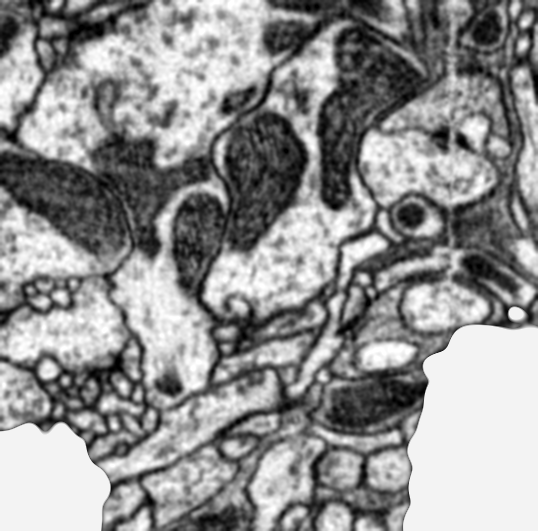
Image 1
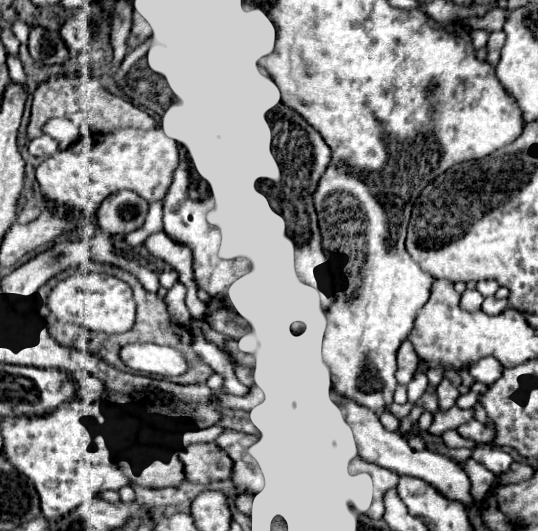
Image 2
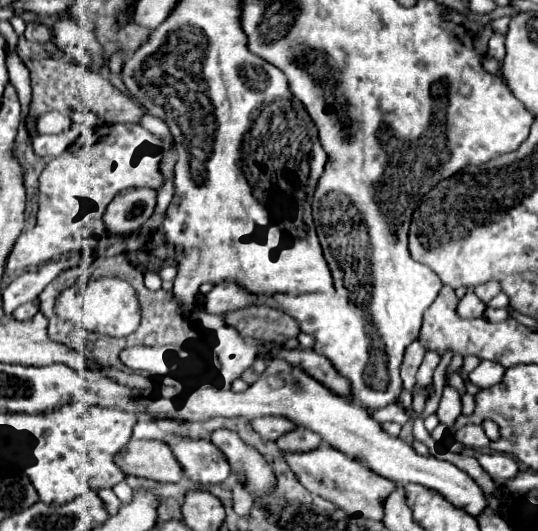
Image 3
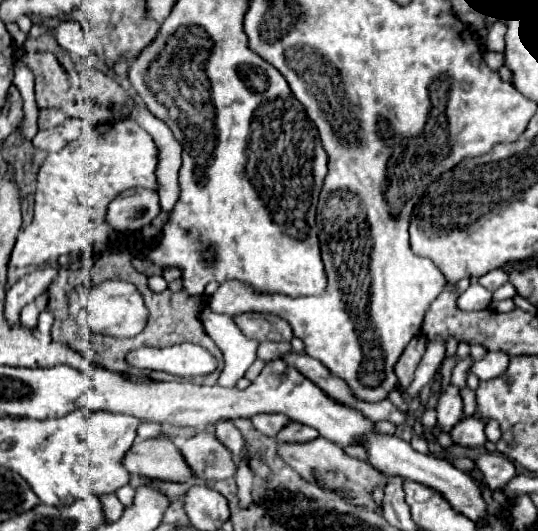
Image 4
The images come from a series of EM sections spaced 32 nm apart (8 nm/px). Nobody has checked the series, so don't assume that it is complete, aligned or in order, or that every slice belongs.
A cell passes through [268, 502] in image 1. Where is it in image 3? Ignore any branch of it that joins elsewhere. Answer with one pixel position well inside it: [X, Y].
[246, 461]

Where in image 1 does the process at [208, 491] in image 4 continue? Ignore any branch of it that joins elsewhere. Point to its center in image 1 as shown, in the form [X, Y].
[333, 524]

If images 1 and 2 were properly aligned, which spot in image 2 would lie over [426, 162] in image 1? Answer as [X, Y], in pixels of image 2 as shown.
[111, 161]

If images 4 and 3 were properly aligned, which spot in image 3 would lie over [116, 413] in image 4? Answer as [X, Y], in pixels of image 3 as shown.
[111, 411]

